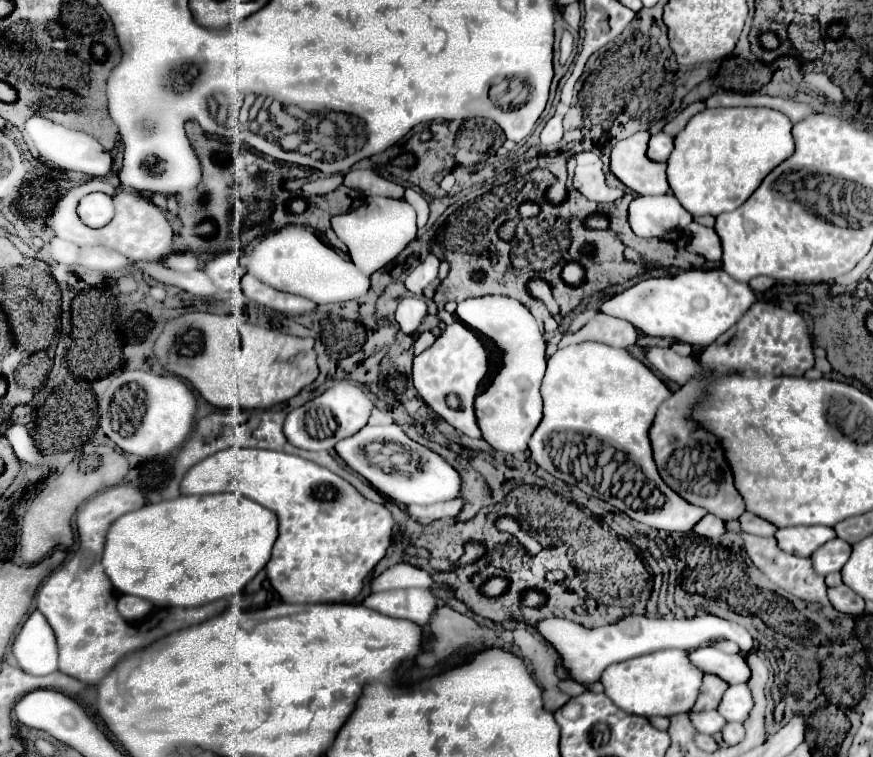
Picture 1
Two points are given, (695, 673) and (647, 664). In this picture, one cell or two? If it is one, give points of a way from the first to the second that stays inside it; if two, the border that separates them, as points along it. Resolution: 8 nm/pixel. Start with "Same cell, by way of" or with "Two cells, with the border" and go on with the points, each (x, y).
Same cell, by way of (671, 666)

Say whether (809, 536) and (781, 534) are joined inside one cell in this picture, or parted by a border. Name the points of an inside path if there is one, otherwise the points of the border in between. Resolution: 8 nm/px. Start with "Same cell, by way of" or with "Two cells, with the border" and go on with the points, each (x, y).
Same cell, by way of (795, 534)

